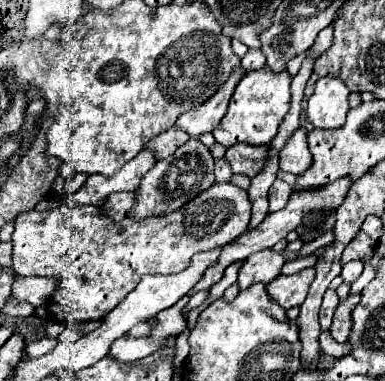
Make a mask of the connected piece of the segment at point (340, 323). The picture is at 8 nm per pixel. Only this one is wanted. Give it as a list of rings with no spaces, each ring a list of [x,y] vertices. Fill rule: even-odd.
[[[349,296],[345,300],[339,302],[337,310],[335,310],[335,316],[333,316],[333,324],[331,324],[331,336],[337,340],[337,342],[345,342],[347,336],[349,336],[349,330],[351,330],[351,310],[353,306],[359,302],[359,296]]]

